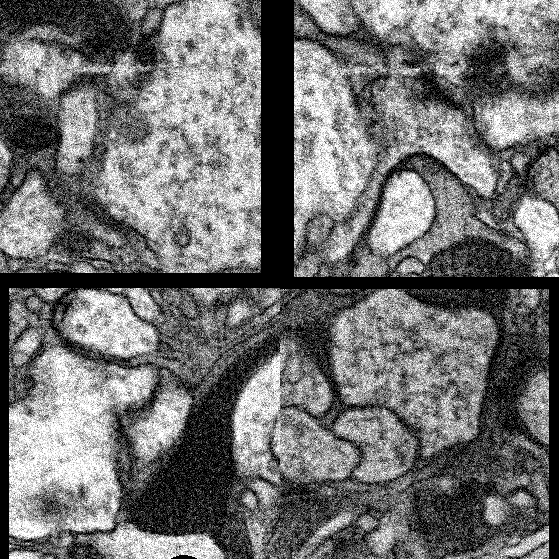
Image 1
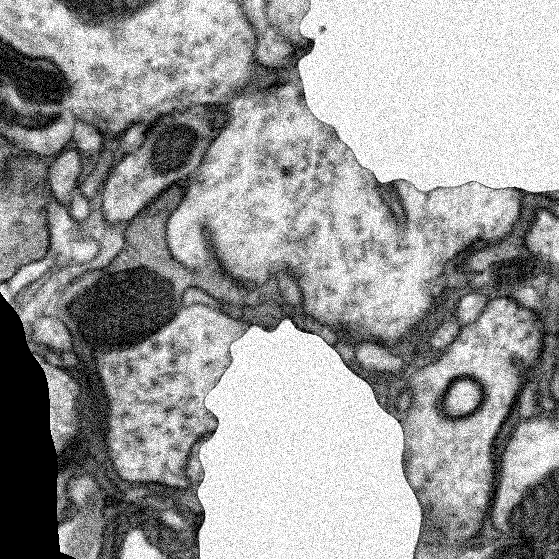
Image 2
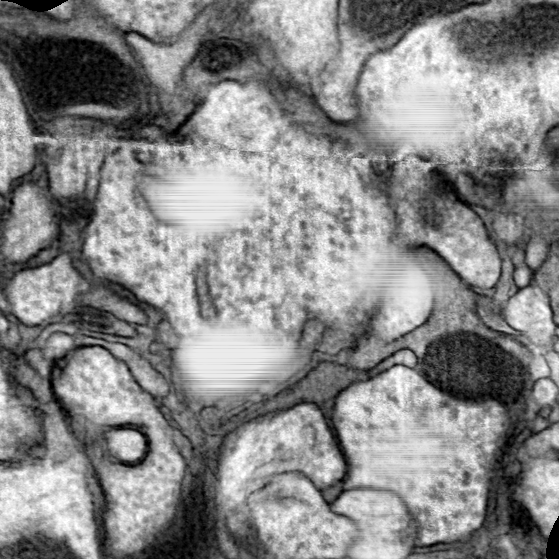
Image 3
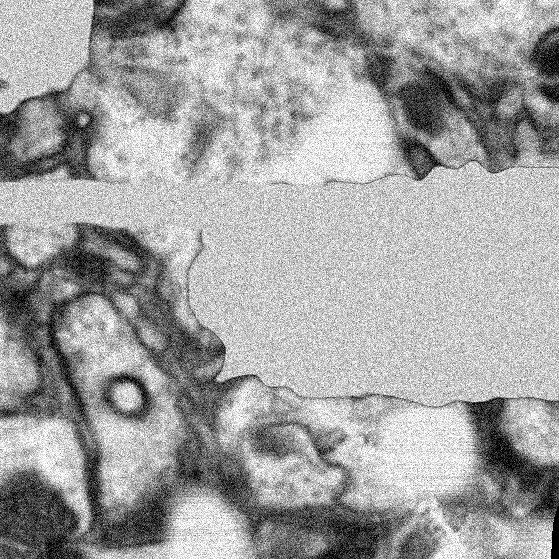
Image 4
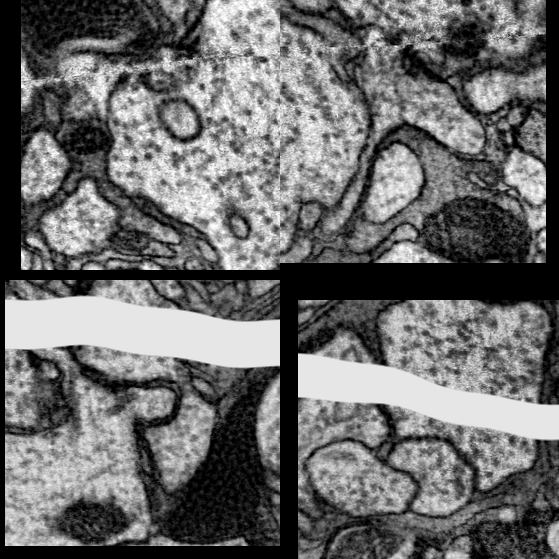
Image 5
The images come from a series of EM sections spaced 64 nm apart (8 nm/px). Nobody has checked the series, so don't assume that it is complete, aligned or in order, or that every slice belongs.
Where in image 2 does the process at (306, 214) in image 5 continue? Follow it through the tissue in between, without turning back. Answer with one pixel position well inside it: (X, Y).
(287, 289)

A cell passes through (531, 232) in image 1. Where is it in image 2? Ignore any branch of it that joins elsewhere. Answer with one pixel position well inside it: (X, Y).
(67, 246)

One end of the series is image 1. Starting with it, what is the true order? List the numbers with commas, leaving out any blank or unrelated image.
1, 5, 3, 4, 2

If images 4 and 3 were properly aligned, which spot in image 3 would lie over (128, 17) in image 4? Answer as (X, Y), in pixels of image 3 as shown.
(133, 121)

